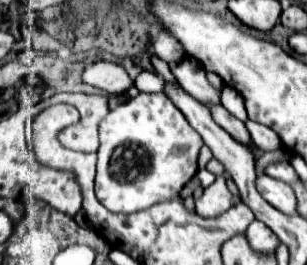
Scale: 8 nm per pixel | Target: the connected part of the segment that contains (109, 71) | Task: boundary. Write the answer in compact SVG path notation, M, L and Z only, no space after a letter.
M95 62L85 68L83 80L105 90L109 96L125 94L129 88L135 86L133 78L127 74L127 70L121 64L113 62Z

